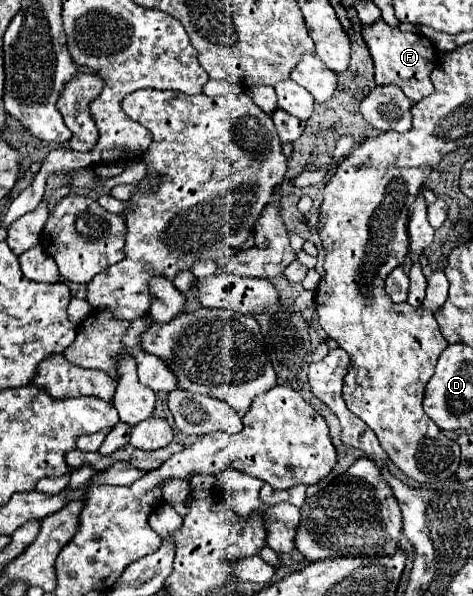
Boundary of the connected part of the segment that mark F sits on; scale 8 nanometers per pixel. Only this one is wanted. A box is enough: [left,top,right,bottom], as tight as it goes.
[361,20,437,104]

